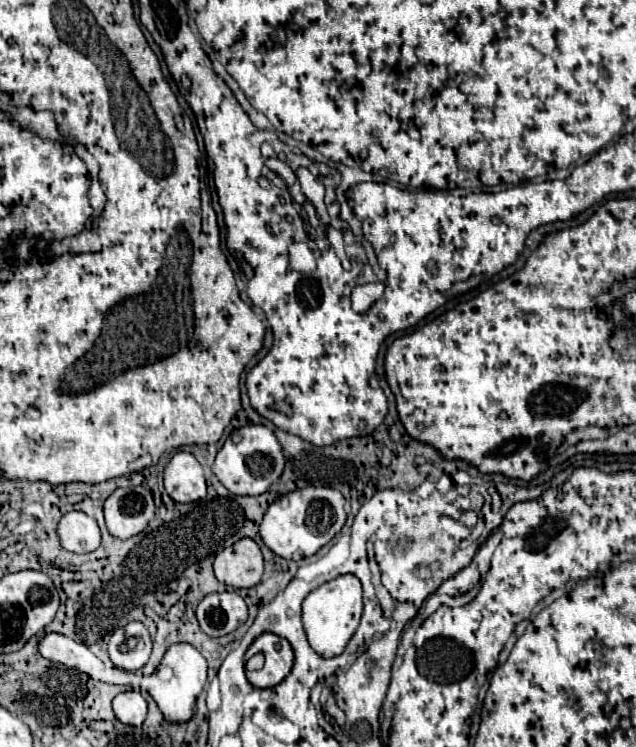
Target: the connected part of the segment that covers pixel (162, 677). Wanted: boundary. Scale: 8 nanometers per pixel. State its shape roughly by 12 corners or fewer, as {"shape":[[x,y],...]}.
{"shape":[[189,643],[167,649],[141,678],[165,719],[193,717],[207,661]]}

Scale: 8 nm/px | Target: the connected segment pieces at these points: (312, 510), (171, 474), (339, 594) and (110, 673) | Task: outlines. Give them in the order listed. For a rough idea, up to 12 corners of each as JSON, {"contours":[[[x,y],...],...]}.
{"contours":[[[307,485],[265,511],[275,555],[315,555],[345,525],[341,491]],[[191,453],[165,467],[165,491],[177,503],[205,497],[203,467]],[[339,575],[303,601],[309,645],[341,655],[363,611],[355,575]],[[45,635],[45,659],[79,669],[97,681],[129,685],[135,673],[107,669],[85,645]]]}

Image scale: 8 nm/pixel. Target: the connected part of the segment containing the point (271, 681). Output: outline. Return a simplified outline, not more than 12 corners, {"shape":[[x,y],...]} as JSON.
{"shape":[[263,633],[247,659],[265,655],[259,671],[247,671],[251,685],[275,687],[291,673],[293,649],[287,639]]}

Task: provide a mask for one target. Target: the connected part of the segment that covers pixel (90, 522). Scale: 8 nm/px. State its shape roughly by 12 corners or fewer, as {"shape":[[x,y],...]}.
{"shape":[[69,511],[59,521],[67,551],[91,553],[101,543],[93,517]]}

